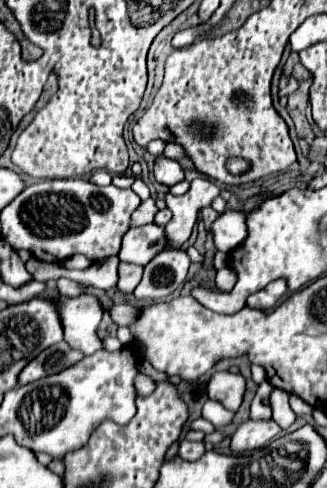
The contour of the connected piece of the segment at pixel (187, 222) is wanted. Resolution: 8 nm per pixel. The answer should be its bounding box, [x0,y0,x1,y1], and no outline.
[165,177,219,245]

